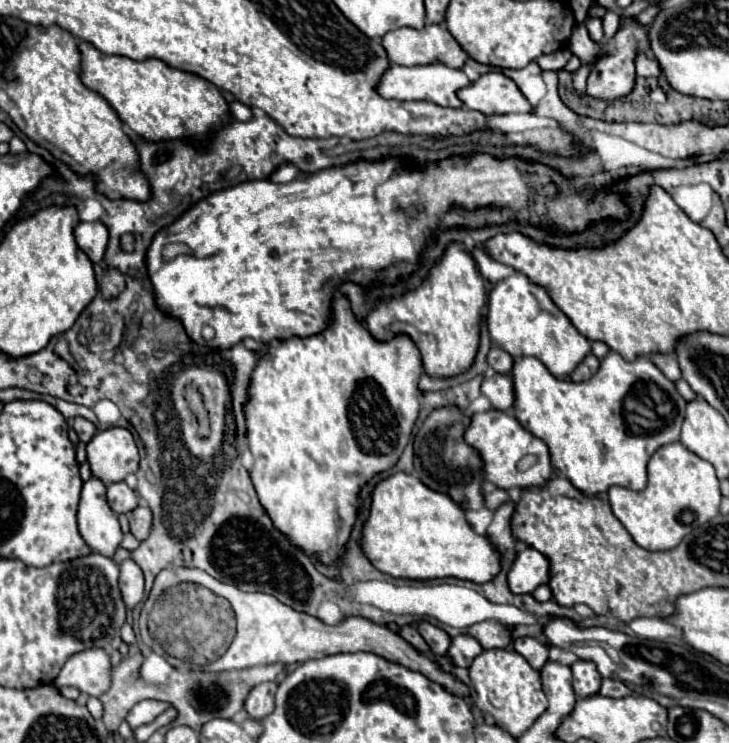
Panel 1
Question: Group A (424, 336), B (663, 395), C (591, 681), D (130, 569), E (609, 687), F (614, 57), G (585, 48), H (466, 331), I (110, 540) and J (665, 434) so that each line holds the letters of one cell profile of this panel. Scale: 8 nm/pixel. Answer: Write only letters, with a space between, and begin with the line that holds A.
A H
B J
C
D
E
F
G
I

